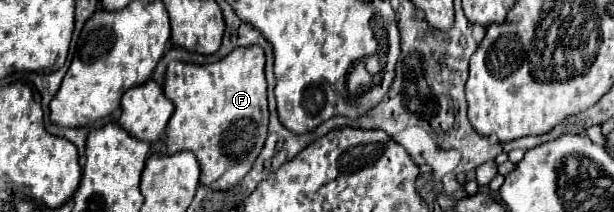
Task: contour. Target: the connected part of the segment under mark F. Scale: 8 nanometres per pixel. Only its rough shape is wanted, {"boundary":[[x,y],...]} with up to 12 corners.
{"boundary":[[264,53],[170,61],[168,153],[224,191],[268,133]]}

